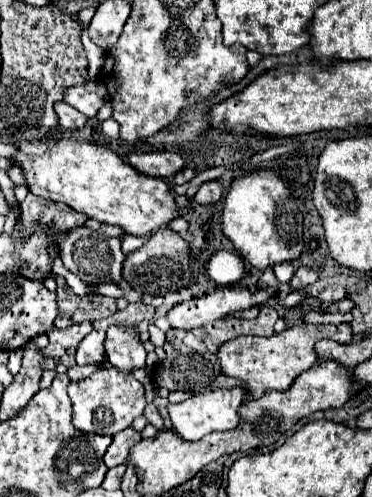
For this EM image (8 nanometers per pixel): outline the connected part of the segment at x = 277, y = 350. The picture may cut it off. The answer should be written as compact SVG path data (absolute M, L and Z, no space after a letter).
M299 323L295 327L285 329L279 335L271 337L237 337L221 345L217 357L221 363L221 369L225 375L231 375L235 379L245 381L247 393L253 397L261 397L269 389L285 391L289 385L307 369L311 369L317 363L315 343L319 339L337 339L341 343L351 341L351 325L339 323L339 325L311 325L311 323Z

